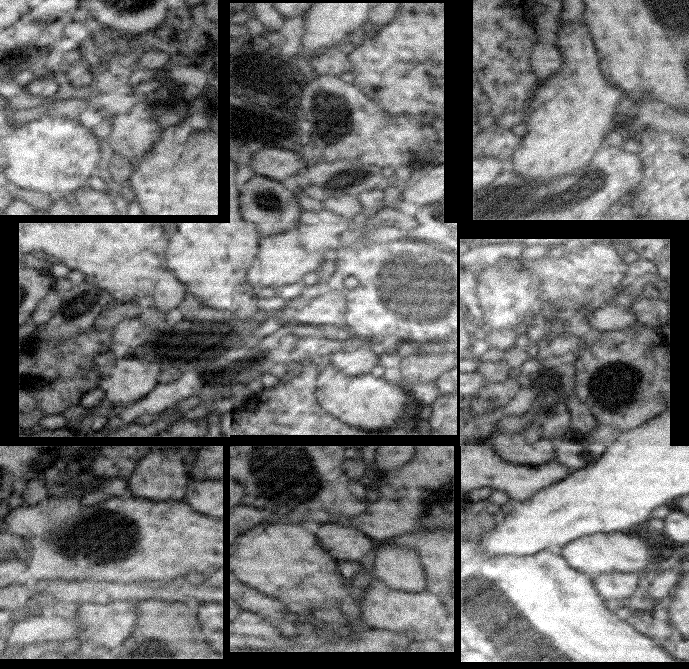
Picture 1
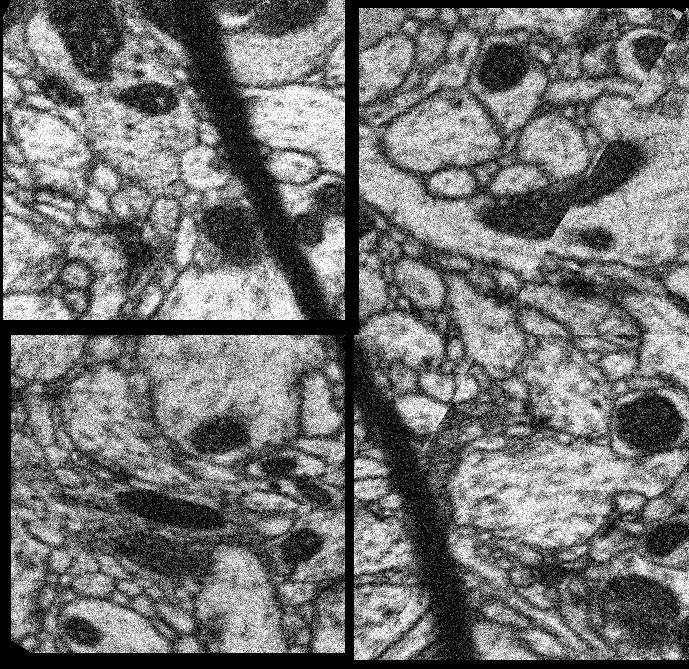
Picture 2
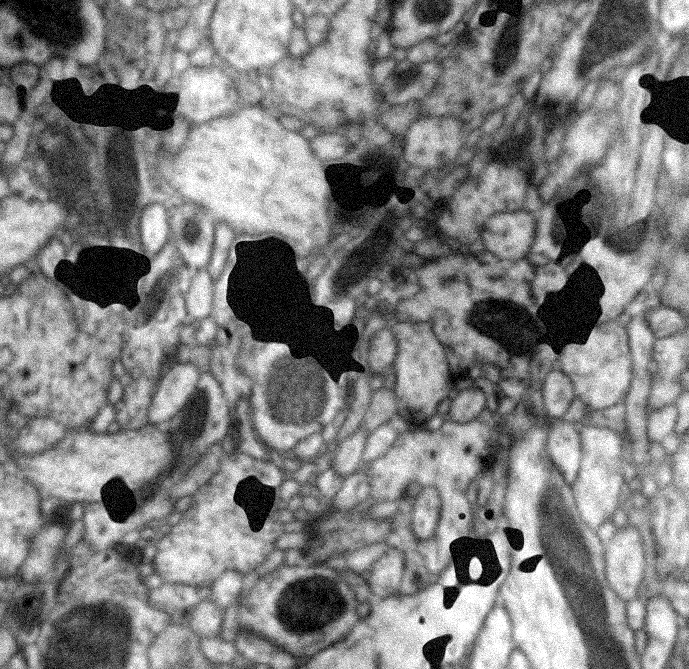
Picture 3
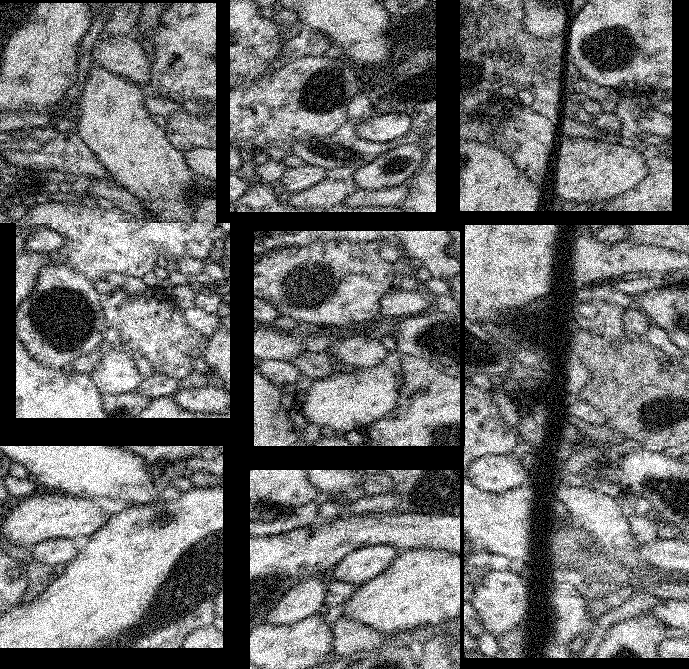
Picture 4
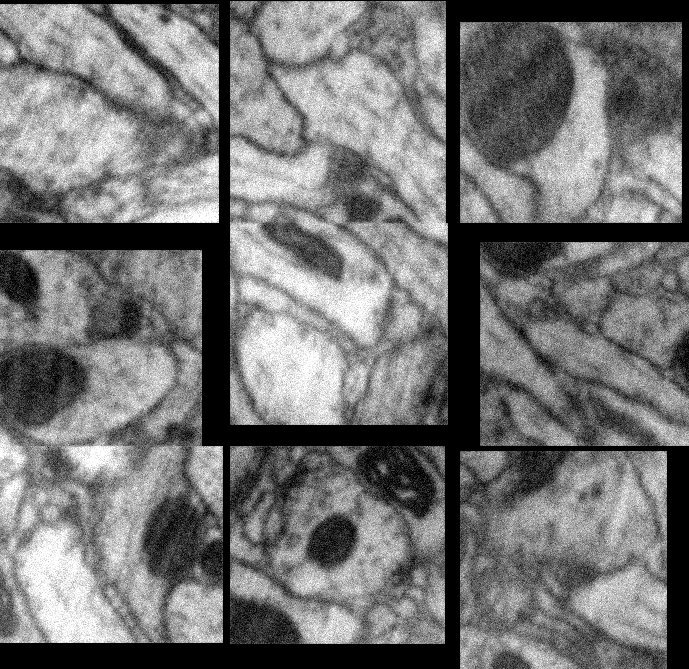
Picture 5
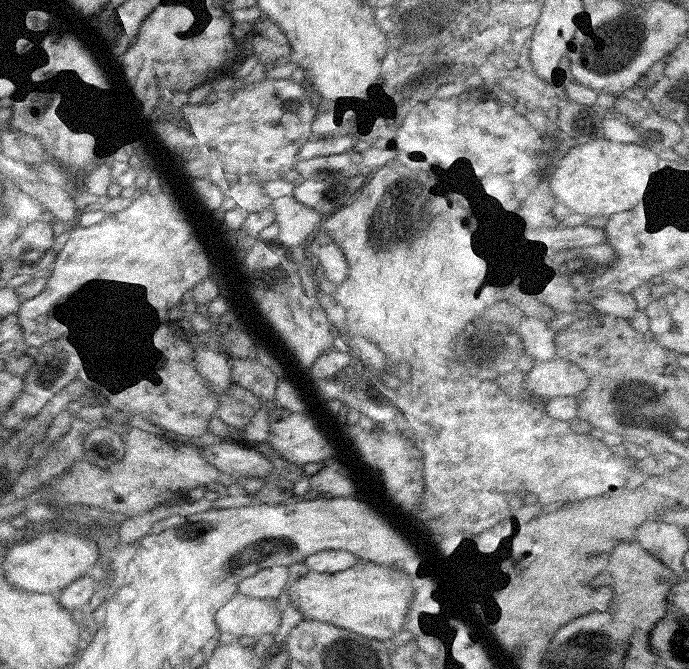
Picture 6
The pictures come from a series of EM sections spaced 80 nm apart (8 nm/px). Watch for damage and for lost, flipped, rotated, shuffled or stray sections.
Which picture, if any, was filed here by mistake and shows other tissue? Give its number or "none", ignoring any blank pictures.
5

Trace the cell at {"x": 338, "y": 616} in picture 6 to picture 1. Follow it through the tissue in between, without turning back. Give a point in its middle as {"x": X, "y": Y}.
{"x": 282, "y": 561}

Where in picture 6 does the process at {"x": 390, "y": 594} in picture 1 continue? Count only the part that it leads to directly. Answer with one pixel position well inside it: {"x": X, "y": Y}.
{"x": 242, "y": 615}

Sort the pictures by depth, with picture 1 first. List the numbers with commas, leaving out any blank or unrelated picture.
1, 3, 4, 2, 6

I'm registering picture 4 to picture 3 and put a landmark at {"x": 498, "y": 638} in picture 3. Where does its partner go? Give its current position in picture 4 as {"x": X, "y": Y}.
{"x": 82, "y": 520}

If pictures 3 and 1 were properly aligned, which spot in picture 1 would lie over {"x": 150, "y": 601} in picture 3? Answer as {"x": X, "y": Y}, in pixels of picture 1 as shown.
{"x": 654, "y": 261}

